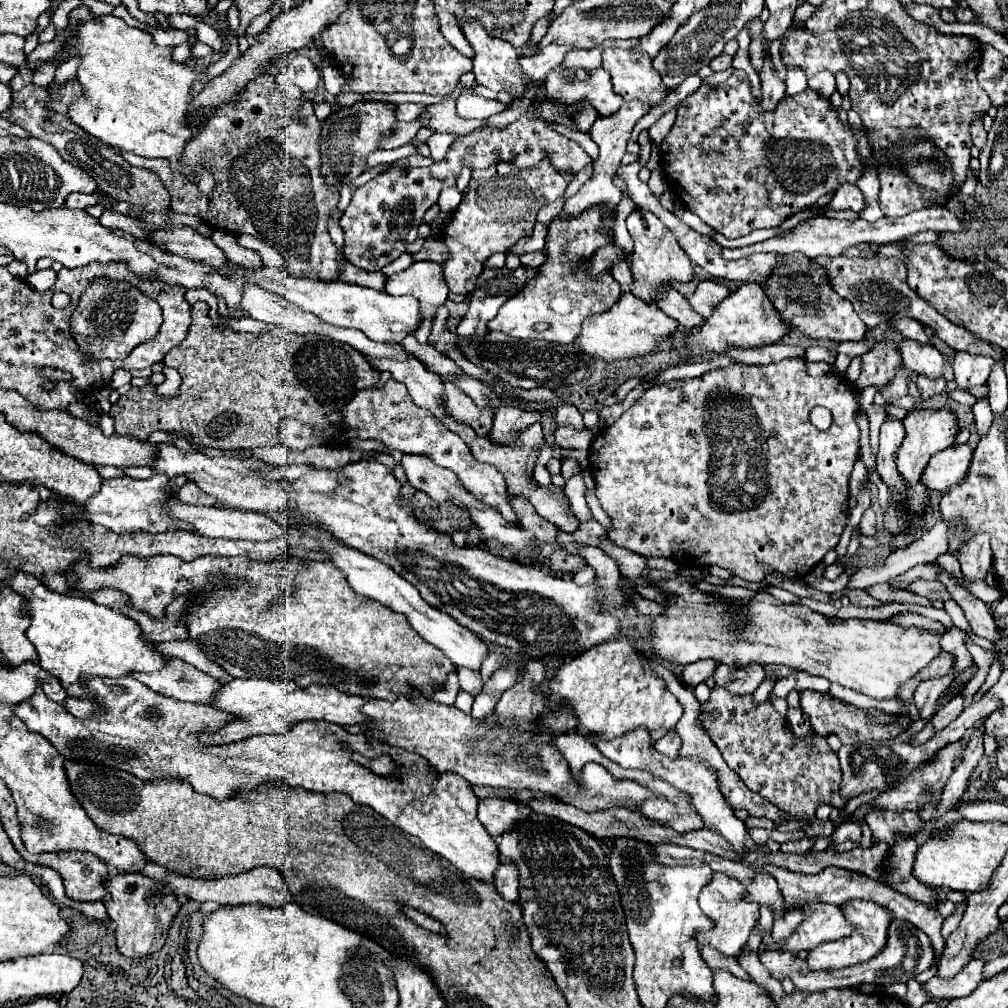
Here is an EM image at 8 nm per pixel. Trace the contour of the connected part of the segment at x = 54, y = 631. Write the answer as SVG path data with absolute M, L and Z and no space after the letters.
M16 573L6 581L20 595L28 599L32 625L26 635L34 643L40 655L40 667L60 677L70 697L90 699L92 693L84 693L80 677L126 677L130 673L152 673L160 665L168 665L172 657L154 649L154 643L144 639L140 625L128 615L116 613L106 605L98 605L92 599L62 595L46 585L40 585L36 577Z

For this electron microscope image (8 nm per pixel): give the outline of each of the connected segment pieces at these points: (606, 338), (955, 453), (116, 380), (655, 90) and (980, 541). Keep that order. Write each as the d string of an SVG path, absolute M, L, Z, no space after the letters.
M628 291L620 295L620 299L616 301L616 305L612 305L612 309L598 313L596 317L588 317L588 321L584 321L576 345L580 347L580 353L586 357L618 361L618 359L638 357L658 349L660 341L668 341L676 333L676 329L678 329L678 321L670 319L654 303L640 301L636 295Z
M968 443L944 449L932 457L928 467L924 469L922 481L930 489L946 491L966 477L970 463L972 463L972 447Z
M118 369L114 372L110 387L112 389L117 389L125 384L130 383L132 380L132 375L129 371Z
M608 47L602 53L602 69L610 73L614 91L626 101L640 99L650 105L660 103L666 97L666 89L652 67L652 57L642 55L634 61L632 55L632 51L618 47Z
M978 535L972 541L968 541L968 545L962 545L958 561L962 565L962 575L968 583L986 581L990 565L992 565L988 535Z

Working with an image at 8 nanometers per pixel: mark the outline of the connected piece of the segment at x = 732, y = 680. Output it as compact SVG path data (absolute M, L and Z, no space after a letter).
M718 665L714 671L716 689L728 689L732 695L748 695L754 693L756 687L764 681L764 667L736 667L736 665Z

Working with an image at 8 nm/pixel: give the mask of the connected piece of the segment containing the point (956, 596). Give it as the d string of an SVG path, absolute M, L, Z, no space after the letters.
M942 571L942 573L938 575L938 581L942 581L942 583L948 587L952 599L964 609L966 619L970 621L972 633L978 635L978 637L986 637L986 639L990 639L990 641L996 645L1002 637L1000 637L998 625L994 623L994 619L992 619L988 607L986 607L978 597L974 597L968 589L964 589L962 585L958 585L946 571Z

